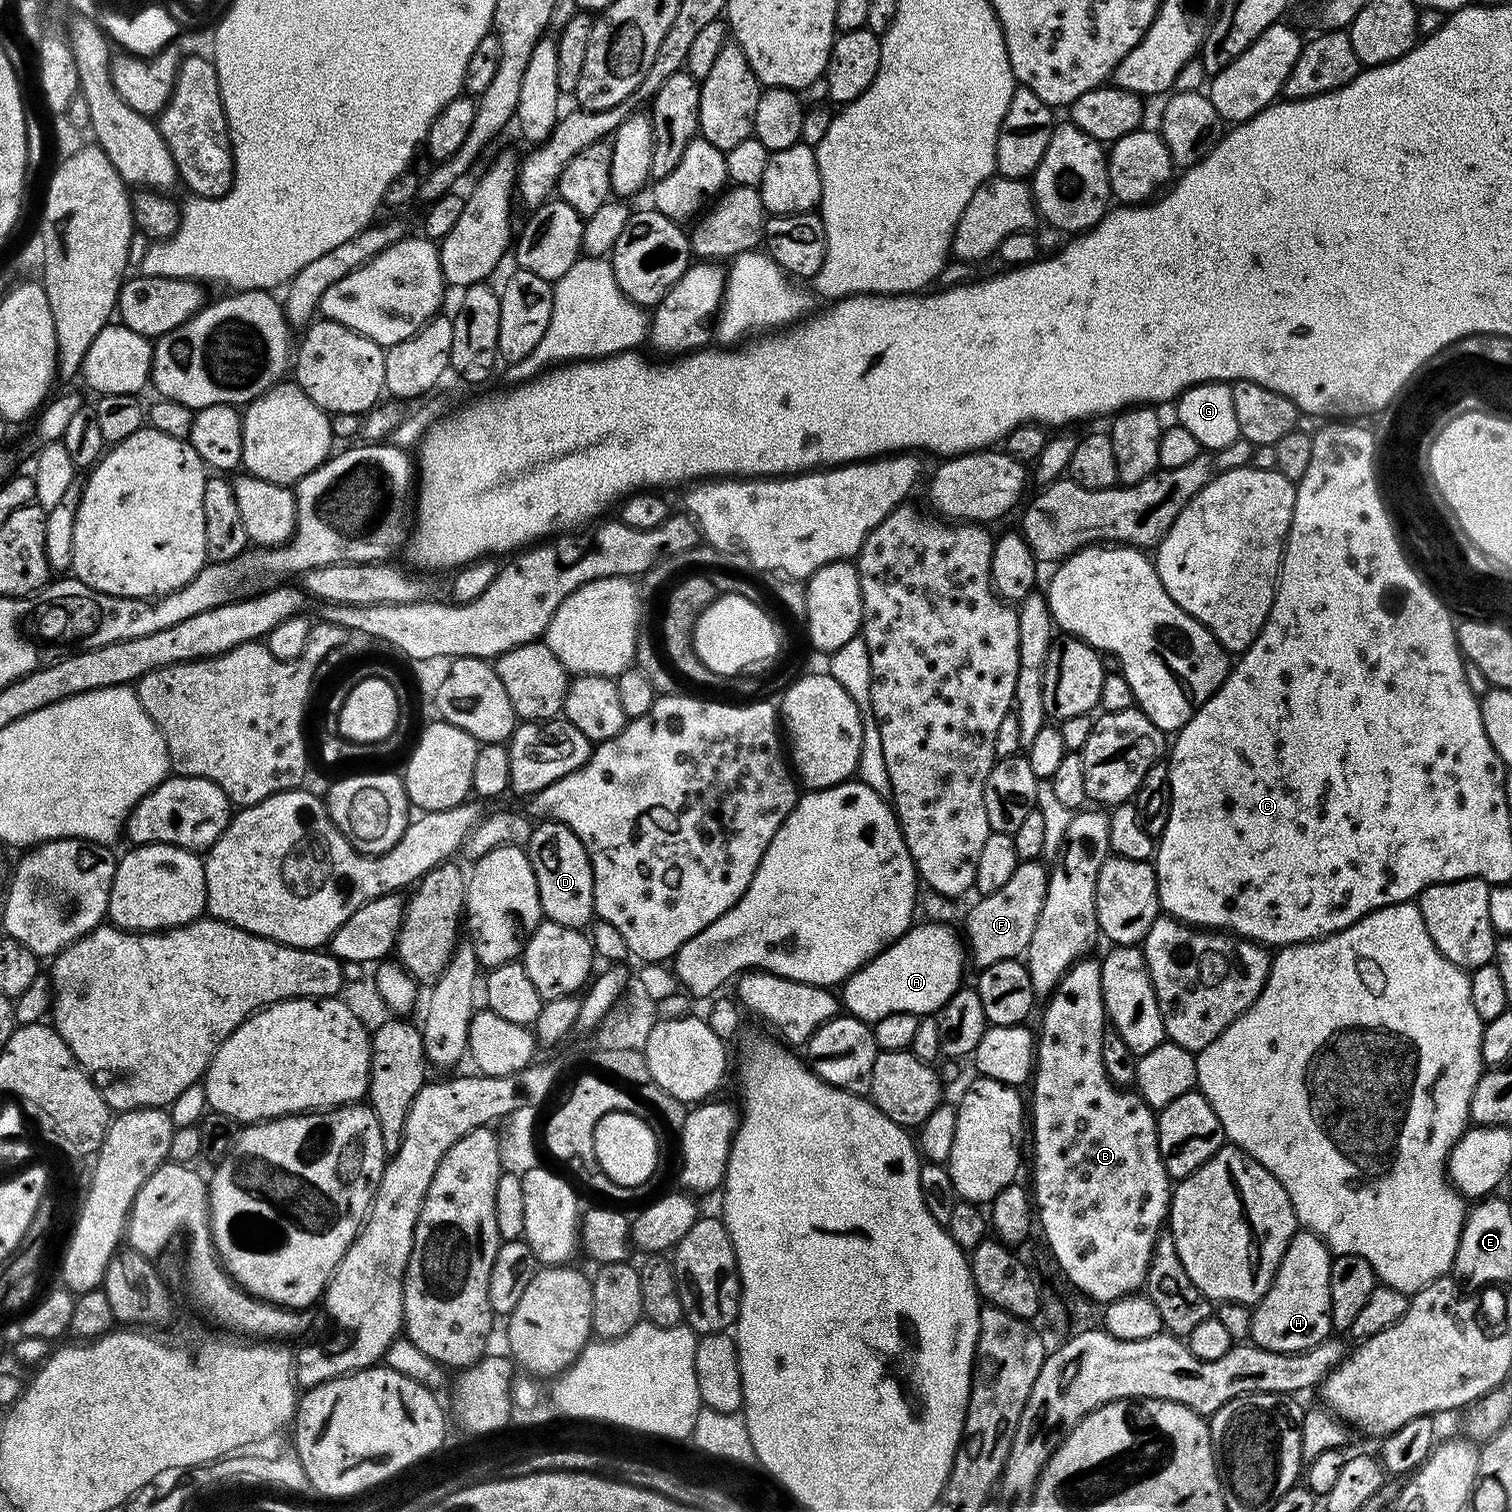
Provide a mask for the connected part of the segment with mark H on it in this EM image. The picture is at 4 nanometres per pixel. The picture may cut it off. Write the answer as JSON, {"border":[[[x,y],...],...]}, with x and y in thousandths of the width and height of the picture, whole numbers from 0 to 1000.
{"border":[[[858,813],[837,856],[827,866],[827,888],[841,894],[863,894],[882,883],[880,872],[880,840],[882,829],[868,815]]]}

